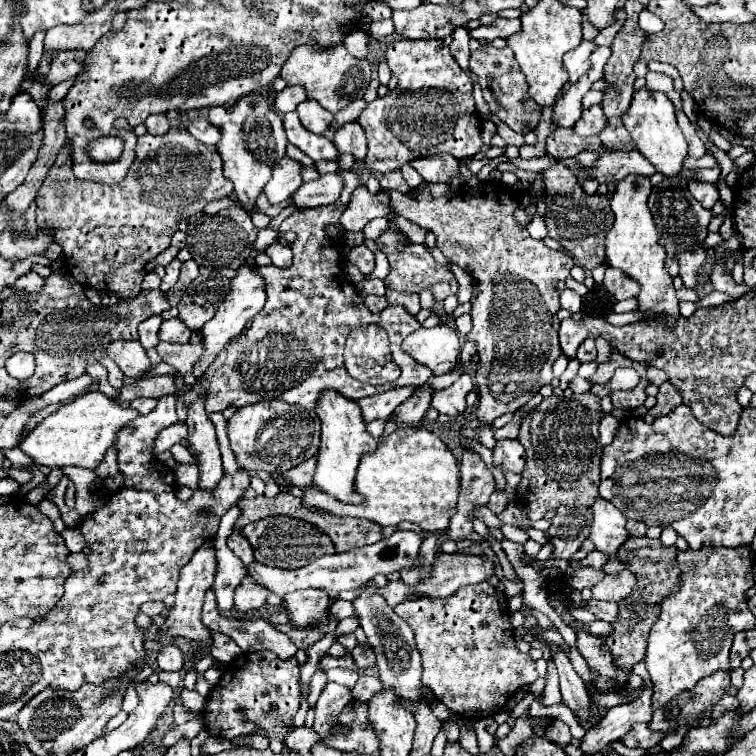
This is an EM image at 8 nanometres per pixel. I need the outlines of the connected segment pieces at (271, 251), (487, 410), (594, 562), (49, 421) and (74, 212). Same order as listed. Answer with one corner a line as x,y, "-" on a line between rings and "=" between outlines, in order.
272,244
266,248
266,254
272,258
272,264
278,268
288,268
292,264
292,250
282,244
=
486,182
484,186
478,186
478,188
472,188
472,186
468,186
468,184
462,184
462,186
458,186
458,188
452,188
450,184
426,184
424,188
412,190
412,192
408,192
408,194
400,194
400,192
396,192
396,190
386,190
386,192
390,194
390,210
392,210
394,214
404,216
404,218
408,218
410,222
414,222
414,224
418,224
418,226
428,228
430,232
434,232
434,234
436,234
436,240
438,240
436,244
438,244
438,248
444,252
444,256
446,256
452,264
458,264
462,270
466,270
466,272
474,278
476,286
480,288
478,296
472,300
472,310
470,310
470,314
472,314
472,330
470,330
470,334
468,334
468,340
476,342
476,346
478,346
478,356
480,356
478,370
476,370
476,376
474,376
474,382
476,382
478,394
480,394
480,404
478,404
478,408
476,408
476,418
478,418
480,426
492,424
498,416
502,416
502,414
506,414
506,412
516,412
516,410
520,410
520,408
522,408
544,384
550,384
550,380
554,378
554,376
552,376
552,364
554,364
554,360
560,356
560,344
558,344
558,338
556,338
556,330
558,330
558,324
560,324
560,320
558,320
558,316
556,316
556,312
560,310
558,298
560,298
560,294
566,290
564,280
568,278
570,268
574,266
574,258
572,258
570,254
566,254
566,252
554,252
554,250
550,250
542,240
534,240
534,238
528,236
528,230
526,230
524,226
520,226
520,224
516,222
516,218
514,218
514,210
516,210
518,206
522,206
522,198
516,196
512,190
508,190
508,186
502,184
502,182
=
594,550
594,552
590,552
586,558
582,558
582,560
570,560
570,568
580,568
580,566
590,566
590,568
594,568
594,570
602,570
604,568
604,564
608,562
608,556
604,556
604,554
600,554
598,550
=
88,392
74,402
60,406
54,414
44,418
20,444
20,448
36,460
36,464
48,468
62,466
82,466
98,468
106,450
116,442
116,434
122,426
132,422
138,416
138,410
124,408
102,392
=
170,128
164,136
146,134
138,138
136,160
130,166
126,178
114,186
96,184
90,180
78,180
72,174
72,154
70,144
60,150
48,178
44,180
40,194
36,196
36,222
38,226
52,226
56,232
56,242
62,246
64,256
72,260
72,276
82,286
92,286
100,290
100,276
104,278
106,290
114,292
118,298
134,298
140,294
140,284
144,278
144,266
148,260
154,260
160,252
170,246
174,232
182,214
192,212
192,204
202,206
232,194
232,182
222,176
222,162
216,146
196,142
186,128

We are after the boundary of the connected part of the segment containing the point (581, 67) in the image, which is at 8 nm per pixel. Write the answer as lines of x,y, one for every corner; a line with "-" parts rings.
582,40
582,44
574,50
570,50
566,56
564,56
564,64
566,64
566,70
570,74
570,82
574,84
582,74
586,74
590,70
590,54
596,50
598,46
594,42
588,42
588,40

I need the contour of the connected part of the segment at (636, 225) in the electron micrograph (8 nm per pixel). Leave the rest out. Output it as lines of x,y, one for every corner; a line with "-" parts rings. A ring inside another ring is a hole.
628,174
628,178
620,180
616,192
612,196
612,212
614,212
614,226
606,236
606,260
610,266
624,270
628,276
642,284
642,292
638,294
640,310
646,312
644,318
654,318
662,312
668,314
668,322
674,324
678,314
678,298
672,286
672,276
664,266
666,254
664,248
658,244
658,232
648,208
648,196
652,192
652,182
648,176

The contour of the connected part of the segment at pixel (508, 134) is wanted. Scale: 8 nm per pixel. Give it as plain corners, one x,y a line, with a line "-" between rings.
492,116
492,120
494,120
496,128
498,128
498,134
502,136
502,140
504,140
508,146
522,146
522,144
524,144
524,136
522,136
522,134
518,134
518,132
514,132
510,126
498,122
496,116

